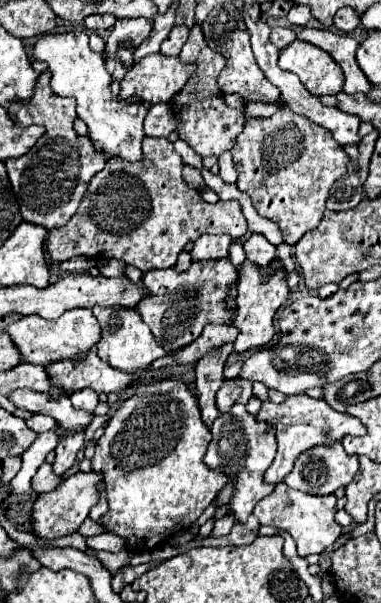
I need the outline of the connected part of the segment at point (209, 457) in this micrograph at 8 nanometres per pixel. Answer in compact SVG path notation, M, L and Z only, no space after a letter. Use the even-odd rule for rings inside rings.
M233 404L231 412L223 412L215 418L211 426L213 440L207 448L205 462L209 468L223 468L227 472L229 480L235 482L235 496L229 502L229 508L235 514L235 520L245 522L247 516L253 512L255 504L273 492L273 484L263 482L263 472L267 466L271 466L271 460L275 458L277 442L275 432L269 428L267 422L257 422L255 416L251 416L243 404Z

